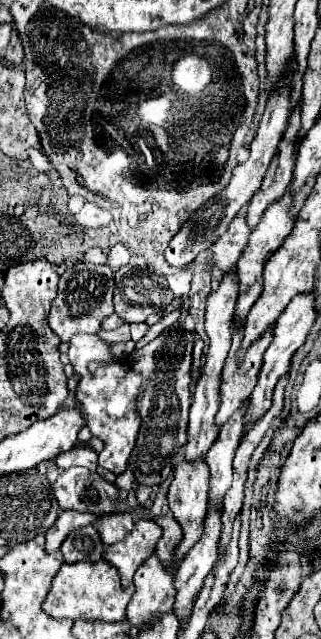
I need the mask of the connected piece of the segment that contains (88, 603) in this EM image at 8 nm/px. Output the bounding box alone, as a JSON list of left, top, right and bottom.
[43,560,133,622]

